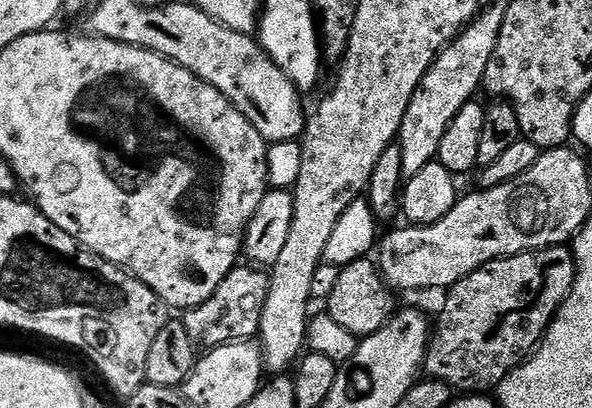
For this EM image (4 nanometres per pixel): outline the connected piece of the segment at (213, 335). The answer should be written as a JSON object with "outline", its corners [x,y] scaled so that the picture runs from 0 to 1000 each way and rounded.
{"outline":[[[404,647],[365,703],[358,733],[328,757],[313,760],[314,809],[336,858],[353,860],[394,836],[422,836],[434,828],[439,772],[446,772],[446,733],[453,728],[454,676],[441,657]]]}

